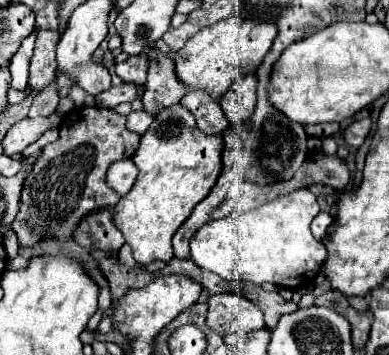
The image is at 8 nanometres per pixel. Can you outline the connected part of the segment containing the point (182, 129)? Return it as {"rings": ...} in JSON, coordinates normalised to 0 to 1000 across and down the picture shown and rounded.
{"rings":[[[463,290],[422,307],[380,369],[339,442],[355,470],[344,527],[303,566],[288,594],[293,634],[314,651],[355,746],[391,735],[437,735],[442,662],[488,611],[494,589],[540,544],[571,476],[571,386],[530,386],[504,363],[494,318]]]}

